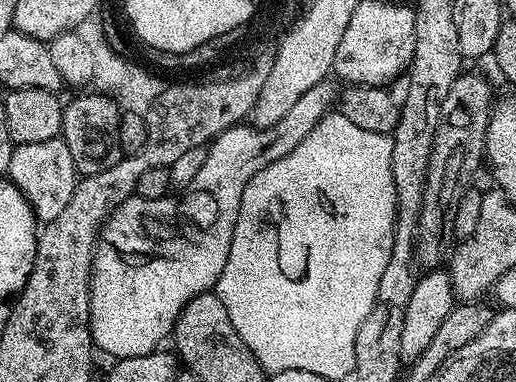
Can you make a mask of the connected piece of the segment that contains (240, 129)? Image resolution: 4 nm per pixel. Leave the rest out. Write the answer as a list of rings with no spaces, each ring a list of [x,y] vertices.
[[[330,79],[322,80],[307,91],[281,118],[268,128],[256,128],[244,122],[227,128],[216,136],[207,148],[205,166],[197,170],[197,178],[178,194],[168,194],[156,200],[133,195],[115,207],[99,231],[95,257],[91,263],[91,342],[96,349],[108,352],[115,360],[128,360],[156,351],[163,339],[170,337],[175,323],[188,302],[197,294],[209,292],[221,278],[233,242],[233,226],[237,226],[237,210],[241,210],[241,194],[245,186],[265,166],[285,158],[328,115],[337,104],[337,88]]]

